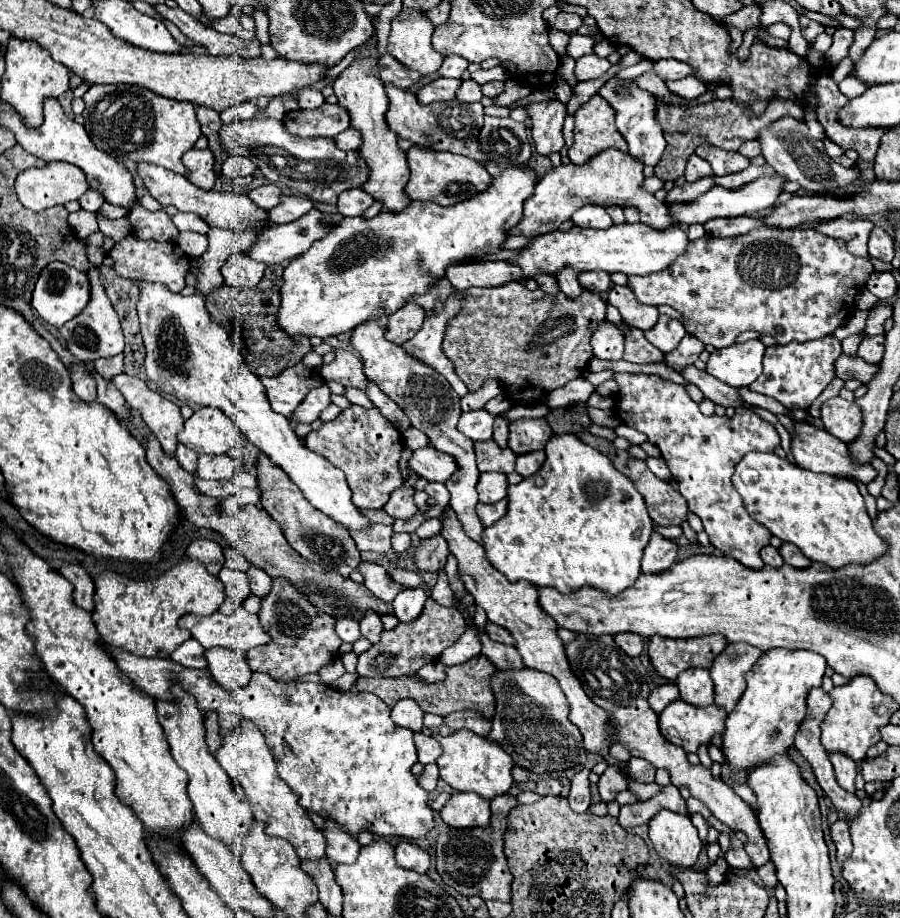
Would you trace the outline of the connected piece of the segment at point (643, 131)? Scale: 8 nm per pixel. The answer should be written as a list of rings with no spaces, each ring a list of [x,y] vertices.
[[[611,77],[609,81],[605,81],[605,85],[599,89],[599,95],[615,109],[617,129],[629,145],[629,155],[641,161],[643,165],[657,165],[657,161],[665,151],[665,139],[663,139],[661,125],[653,115],[653,107],[655,107],[653,95],[639,89],[633,81],[621,81],[617,77]]]

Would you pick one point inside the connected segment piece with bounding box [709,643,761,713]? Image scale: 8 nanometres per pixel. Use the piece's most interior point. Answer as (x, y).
(727, 672)

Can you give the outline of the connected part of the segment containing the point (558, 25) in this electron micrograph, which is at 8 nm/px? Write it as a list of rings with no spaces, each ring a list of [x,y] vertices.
[[[561,11],[561,13],[557,15],[553,27],[571,35],[571,33],[575,33],[581,25],[583,25],[583,21],[581,21],[579,15],[575,15],[575,13],[563,13],[563,11]]]

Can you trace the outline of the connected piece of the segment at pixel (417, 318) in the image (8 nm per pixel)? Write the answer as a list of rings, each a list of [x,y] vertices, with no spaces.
[[[405,303],[405,307],[389,315],[385,337],[391,343],[403,345],[421,329],[423,319],[425,319],[425,311],[421,311],[421,307],[417,307],[415,303]]]

